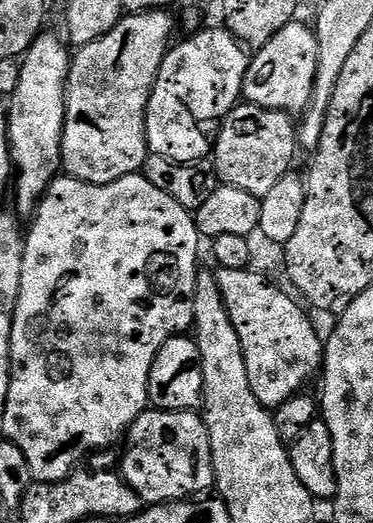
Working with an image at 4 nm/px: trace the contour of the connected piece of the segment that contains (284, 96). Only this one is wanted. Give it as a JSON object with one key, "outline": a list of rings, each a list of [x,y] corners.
{"outline":[[[292,22],[284,26],[262,48],[253,53],[246,77],[242,83],[242,94],[247,104],[271,108],[287,114],[301,114],[310,104],[316,82],[316,70],[320,62],[318,34],[313,27]]]}

